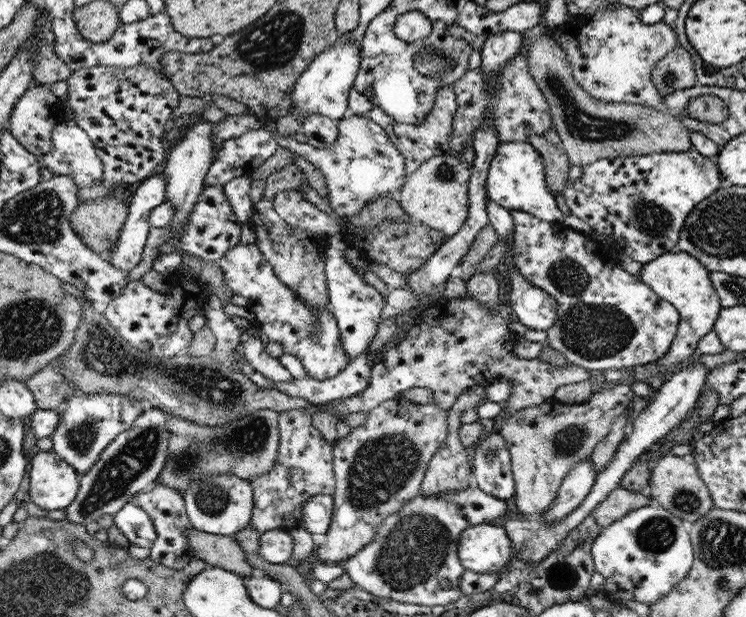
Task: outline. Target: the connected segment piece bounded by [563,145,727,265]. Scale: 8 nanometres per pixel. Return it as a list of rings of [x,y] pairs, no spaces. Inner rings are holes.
[[[694,145],[686,152],[660,152],[649,155],[600,159],[583,167],[577,181],[568,181],[563,198],[570,212],[588,223],[595,232],[616,242],[623,254],[642,265],[676,249],[680,231],[696,204],[708,198],[718,188],[727,185],[712,157],[702,156]]]

